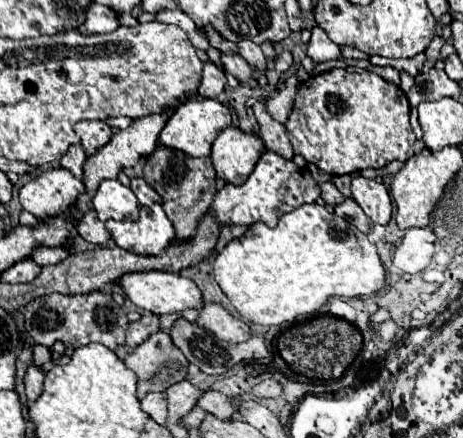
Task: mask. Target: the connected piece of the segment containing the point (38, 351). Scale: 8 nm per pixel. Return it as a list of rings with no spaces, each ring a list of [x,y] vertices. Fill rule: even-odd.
[[[35,345],[35,347],[33,347],[33,363],[35,363],[35,367],[39,367],[39,365],[43,365],[43,363],[47,363],[47,361],[51,361],[49,349],[43,347],[43,345]]]

